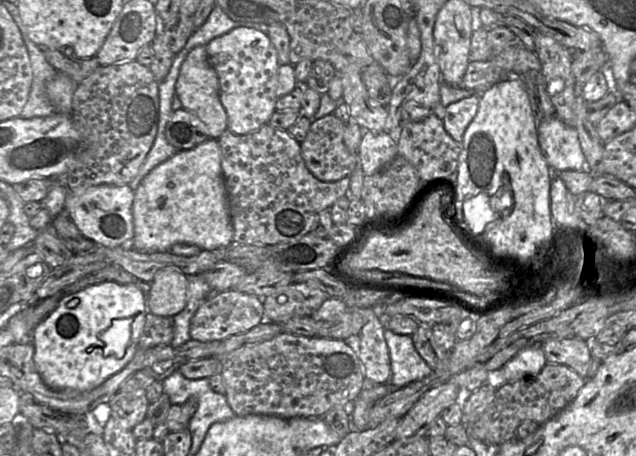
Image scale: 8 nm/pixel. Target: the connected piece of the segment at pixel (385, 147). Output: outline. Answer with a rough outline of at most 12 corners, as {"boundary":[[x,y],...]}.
{"boundary":[[364,130],[357,160],[365,176],[397,155],[387,132]]}

